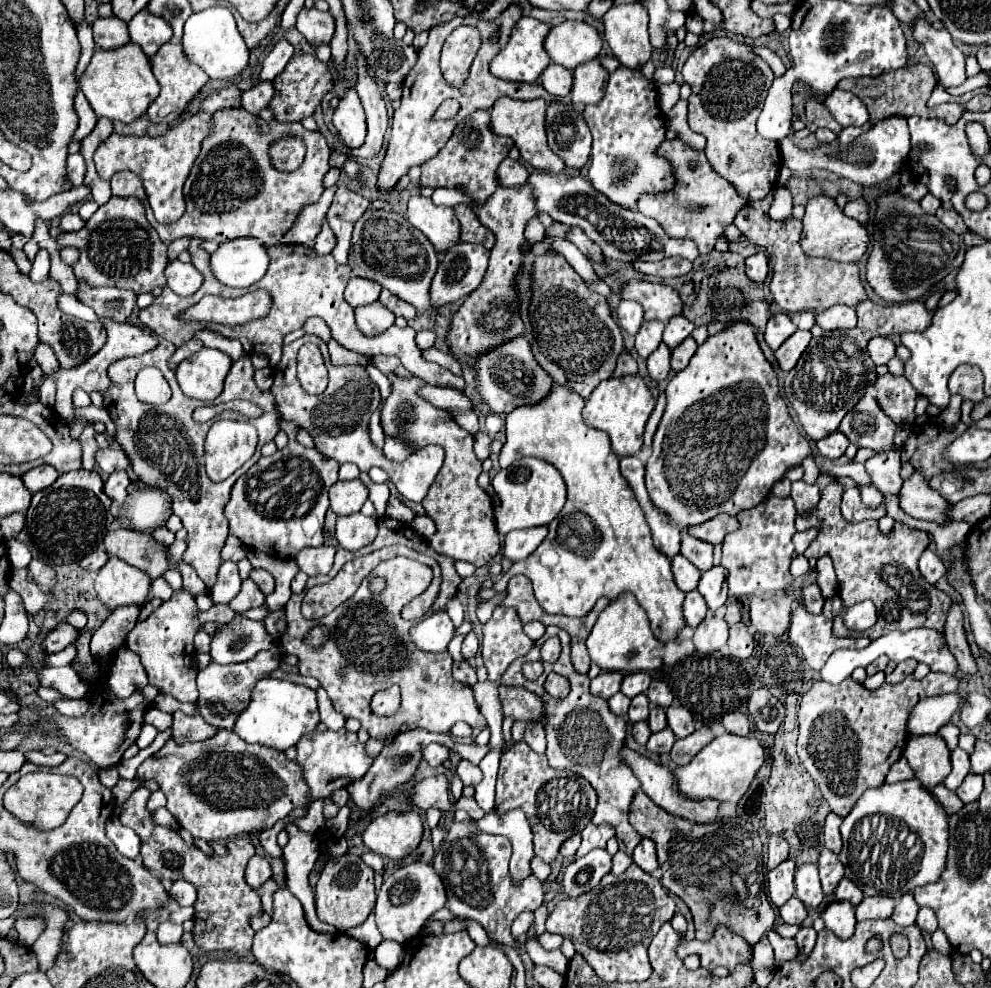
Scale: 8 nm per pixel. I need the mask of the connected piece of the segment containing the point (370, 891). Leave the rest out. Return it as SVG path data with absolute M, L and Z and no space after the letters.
M341 855L327 861L325 869L315 887L317 901L317 917L339 931L347 931L351 927L359 927L369 913L375 909L375 885L373 885L373 869L363 863L357 855Z

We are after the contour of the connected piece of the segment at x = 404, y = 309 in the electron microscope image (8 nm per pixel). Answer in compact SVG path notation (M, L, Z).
M385 289L381 291L379 301L381 301L381 303L383 303L383 305L389 309L389 311L393 311L395 315L405 317L407 321L415 317L415 307L413 307L413 305L405 303L405 301L401 301L401 299L397 299L393 293L389 293L389 291L385 291Z

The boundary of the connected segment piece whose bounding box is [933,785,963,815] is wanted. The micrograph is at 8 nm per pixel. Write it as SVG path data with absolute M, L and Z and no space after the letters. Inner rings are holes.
M937 785L933 789L933 795L937 797L937 801L943 805L943 809L947 811L947 815L953 815L957 813L961 807L963 807L963 801L957 797L957 793L949 791L945 785Z

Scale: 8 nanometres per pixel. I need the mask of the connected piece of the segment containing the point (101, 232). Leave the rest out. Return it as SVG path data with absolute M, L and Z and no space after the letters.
M111 197L93 213L81 231L61 233L55 241L59 250L77 247L81 251L81 259L75 263L73 273L89 287L119 287L141 295L167 285L163 275L167 265L167 245L161 243L153 227L149 227L141 203L133 197Z

